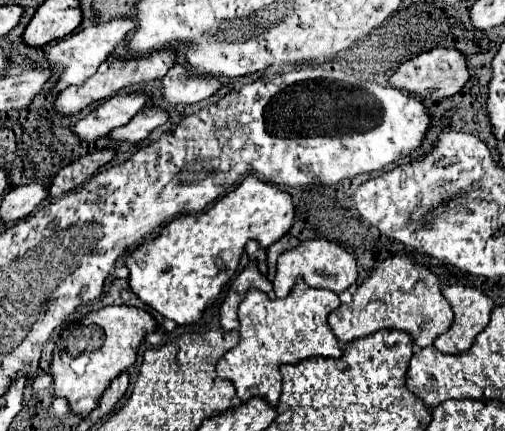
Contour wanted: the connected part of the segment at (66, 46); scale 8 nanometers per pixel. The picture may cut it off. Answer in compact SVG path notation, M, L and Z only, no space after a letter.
M112 19L104 25L94 25L94 27L86 27L78 33L72 33L70 37L64 37L60 39L48 53L46 53L46 61L50 65L62 65L62 73L60 73L60 79L56 81L56 85L52 87L52 95L54 93L60 93L62 89L66 89L68 85L76 85L80 87L88 77L92 77L98 69L98 63L102 63L102 59L106 59L112 49L126 37L126 33L134 29L134 21L130 19Z

